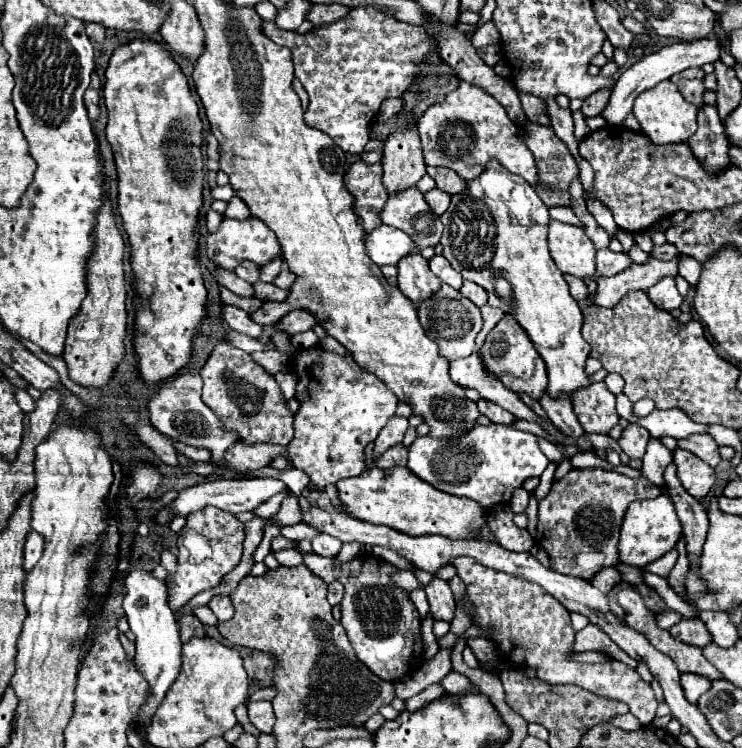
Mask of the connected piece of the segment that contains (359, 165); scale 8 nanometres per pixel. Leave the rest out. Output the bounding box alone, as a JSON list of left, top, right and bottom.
[343,160,389,234]

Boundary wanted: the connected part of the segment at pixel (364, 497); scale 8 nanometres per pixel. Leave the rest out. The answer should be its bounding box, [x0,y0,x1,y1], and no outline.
[337,466,487,538]

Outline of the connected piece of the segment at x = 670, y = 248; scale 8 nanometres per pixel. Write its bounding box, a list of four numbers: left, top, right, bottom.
[651,244,679,260]

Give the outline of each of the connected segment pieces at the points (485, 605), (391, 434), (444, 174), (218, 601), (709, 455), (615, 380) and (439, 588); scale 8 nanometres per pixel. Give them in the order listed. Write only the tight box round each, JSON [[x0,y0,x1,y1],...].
[[453,560,657,726],[373,416,409,458],[427,166,465,194],[209,596,233,622],[677,434,721,468],[605,374,623,394],[425,576,455,622]]

